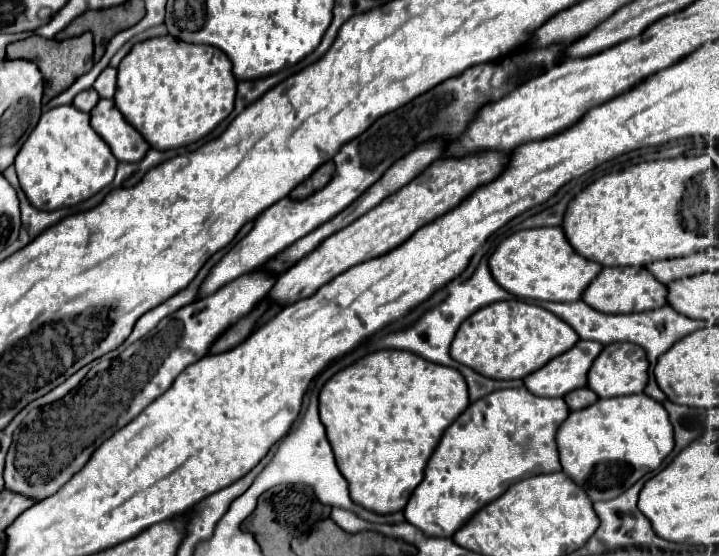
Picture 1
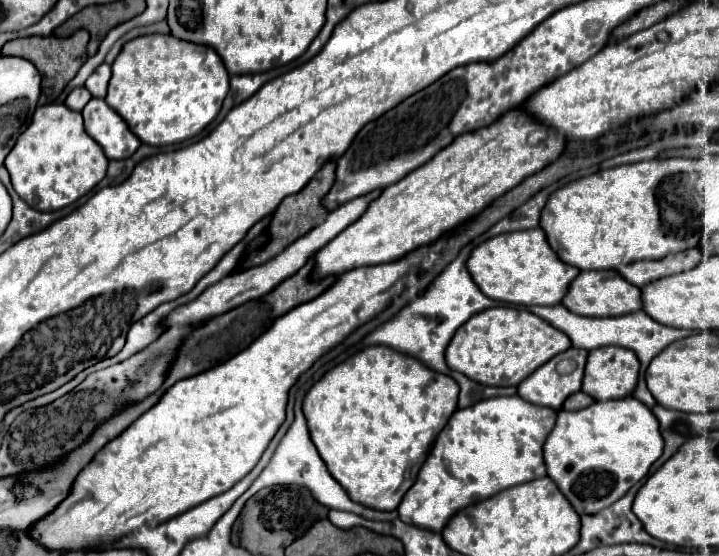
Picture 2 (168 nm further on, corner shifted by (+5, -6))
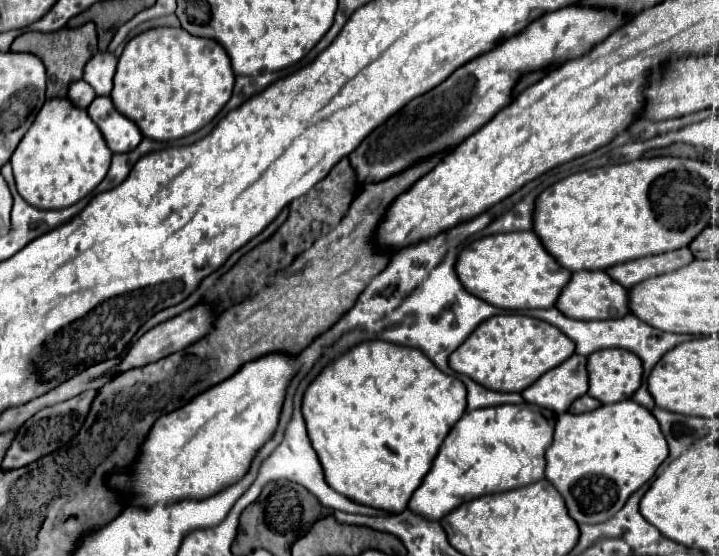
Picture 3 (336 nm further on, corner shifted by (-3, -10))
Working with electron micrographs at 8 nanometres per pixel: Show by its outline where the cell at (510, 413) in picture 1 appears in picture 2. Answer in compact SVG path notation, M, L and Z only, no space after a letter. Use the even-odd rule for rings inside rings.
M496 397L484 399L472 407L458 409L452 419L446 423L444 431L436 437L436 443L424 461L424 467L418 473L416 483L408 489L402 503L398 505L400 519L404 523L412 523L416 527L424 527L430 531L442 531L450 517L482 499L488 499L508 487L546 477L546 467L542 459L542 445L556 423L556 411L540 405L532 405L522 397Z

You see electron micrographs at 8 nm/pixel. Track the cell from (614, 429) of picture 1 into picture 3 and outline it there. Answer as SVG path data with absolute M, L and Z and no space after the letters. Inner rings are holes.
M628 399L612 405L602 405L588 413L558 415L554 443L546 451L546 479L562 493L570 515L578 523L604 523L614 517L628 497L650 481L662 461L668 457L668 445L656 423L656 417L640 403Z

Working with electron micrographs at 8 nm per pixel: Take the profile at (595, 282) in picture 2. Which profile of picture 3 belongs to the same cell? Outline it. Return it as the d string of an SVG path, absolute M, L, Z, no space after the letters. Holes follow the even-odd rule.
M578 271L572 273L570 283L562 289L556 307L564 311L564 315L572 319L616 319L630 313L628 305L628 289L616 283L604 271Z

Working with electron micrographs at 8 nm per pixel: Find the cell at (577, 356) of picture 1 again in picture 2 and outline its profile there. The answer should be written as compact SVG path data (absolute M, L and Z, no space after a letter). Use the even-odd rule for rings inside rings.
M570 347L528 375L528 379L518 385L518 395L534 405L558 411L566 397L580 389L586 357L588 351Z

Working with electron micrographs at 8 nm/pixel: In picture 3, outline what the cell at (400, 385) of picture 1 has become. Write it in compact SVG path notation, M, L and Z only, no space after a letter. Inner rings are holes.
M364 341L338 357L310 383L302 401L308 437L320 457L328 485L356 503L388 513L400 513L408 507L412 493L432 467L444 437L464 411L466 387L460 379L434 367L420 349L386 341Z

